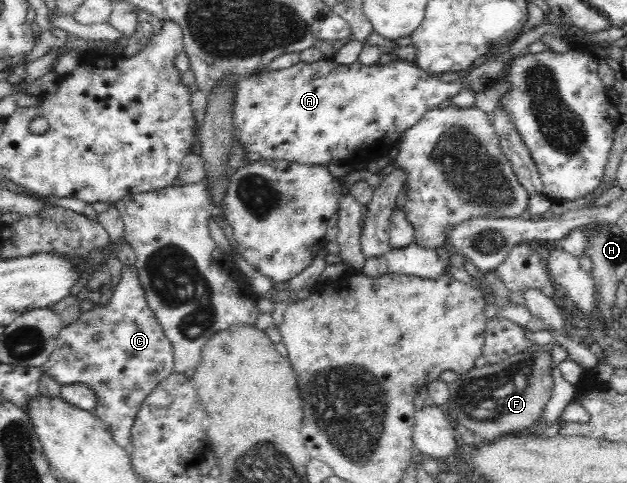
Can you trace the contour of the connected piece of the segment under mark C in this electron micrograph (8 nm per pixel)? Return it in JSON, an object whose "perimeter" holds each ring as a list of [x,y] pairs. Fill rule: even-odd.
{"perimeter":[[[135,268],[123,269],[122,280],[115,288],[108,305],[103,308],[96,305],[90,311],[81,312],[81,316],[74,323],[63,328],[56,350],[41,369],[62,385],[83,383],[92,388],[96,394],[97,405],[93,412],[102,420],[116,445],[126,448],[129,445],[130,426],[143,397],[146,397],[162,378],[173,372],[173,359],[172,346],[166,340],[154,312],[146,303]]]}

